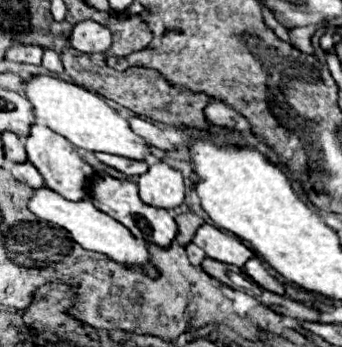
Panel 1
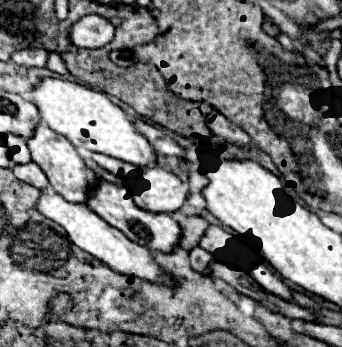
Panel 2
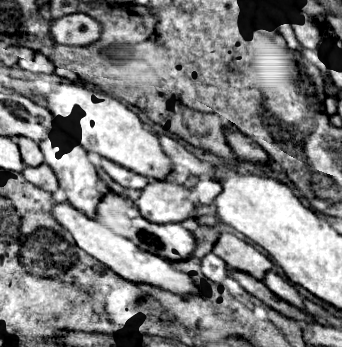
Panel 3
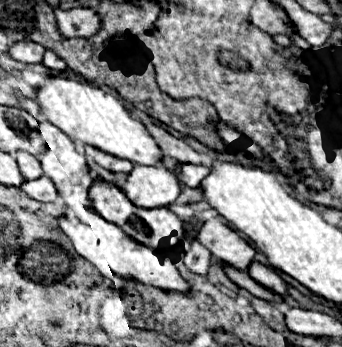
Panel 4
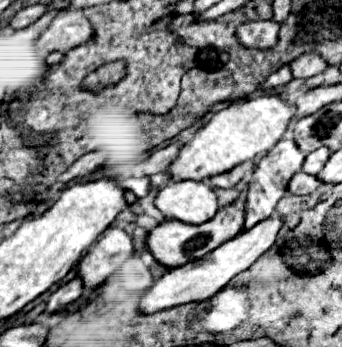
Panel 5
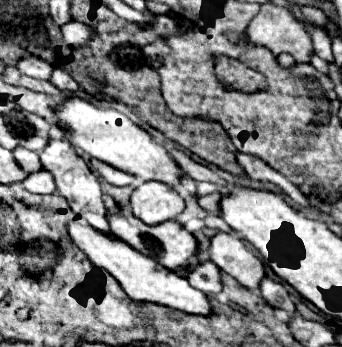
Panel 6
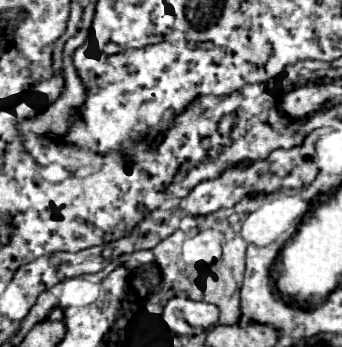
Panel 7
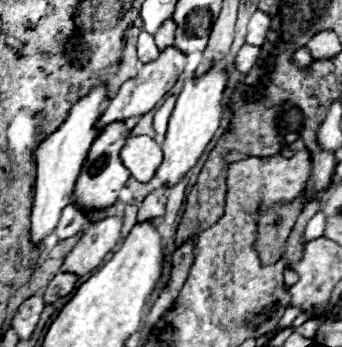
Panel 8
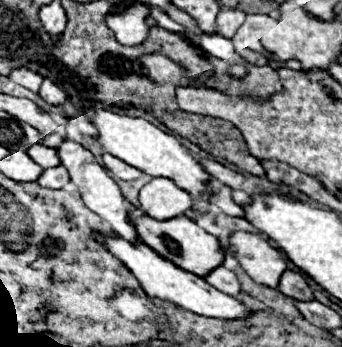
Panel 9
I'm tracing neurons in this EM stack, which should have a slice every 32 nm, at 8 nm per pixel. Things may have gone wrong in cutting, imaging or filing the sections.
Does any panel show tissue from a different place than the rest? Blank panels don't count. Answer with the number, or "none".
7

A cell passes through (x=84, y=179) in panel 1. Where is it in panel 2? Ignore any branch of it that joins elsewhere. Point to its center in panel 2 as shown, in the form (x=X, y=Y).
(x=66, y=172)

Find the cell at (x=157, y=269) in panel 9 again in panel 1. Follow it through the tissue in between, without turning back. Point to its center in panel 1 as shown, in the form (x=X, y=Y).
(x=94, y=229)

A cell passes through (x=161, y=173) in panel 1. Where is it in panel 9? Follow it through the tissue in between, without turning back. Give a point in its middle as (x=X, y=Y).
(x=161, y=199)

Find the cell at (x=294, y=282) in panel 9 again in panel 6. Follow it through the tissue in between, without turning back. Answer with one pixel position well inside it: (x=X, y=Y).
(x=274, y=293)

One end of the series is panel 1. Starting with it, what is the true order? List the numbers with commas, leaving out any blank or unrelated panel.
1, 2, 3, 4, 5, 6, 8, 9

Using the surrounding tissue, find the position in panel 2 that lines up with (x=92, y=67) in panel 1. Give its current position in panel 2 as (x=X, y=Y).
(x=95, y=62)

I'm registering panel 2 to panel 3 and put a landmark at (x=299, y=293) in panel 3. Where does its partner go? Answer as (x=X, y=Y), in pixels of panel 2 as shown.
(x=288, y=288)

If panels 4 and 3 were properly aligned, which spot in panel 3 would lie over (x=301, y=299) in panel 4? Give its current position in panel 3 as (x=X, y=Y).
(x=318, y=315)

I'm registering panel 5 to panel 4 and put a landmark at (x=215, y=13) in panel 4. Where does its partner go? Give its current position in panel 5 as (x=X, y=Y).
(x=123, y=26)

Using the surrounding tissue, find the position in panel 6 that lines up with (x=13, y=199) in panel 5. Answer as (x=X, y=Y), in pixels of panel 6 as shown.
(x=333, y=198)

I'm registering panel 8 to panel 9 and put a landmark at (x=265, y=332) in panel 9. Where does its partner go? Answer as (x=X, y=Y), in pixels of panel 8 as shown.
(x=12, y=269)

